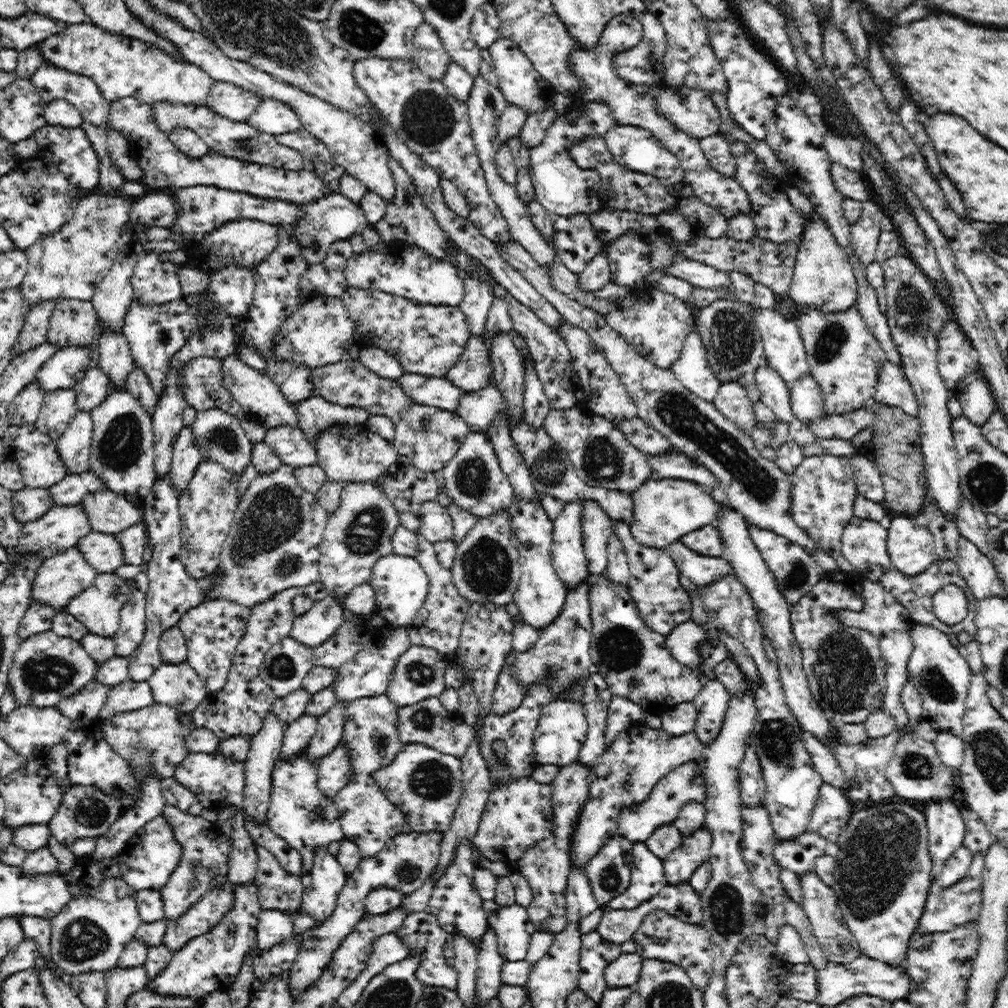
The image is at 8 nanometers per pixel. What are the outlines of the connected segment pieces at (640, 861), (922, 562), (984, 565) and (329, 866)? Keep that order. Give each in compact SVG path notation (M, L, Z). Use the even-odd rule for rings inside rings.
M643 842L634 843L630 884L622 894L602 904L602 910L634 909L656 896L666 885L662 862Z
M904 515L886 524L886 548L892 569L916 576L938 559L934 537L925 522L916 516Z
M960 537L956 562L974 600L988 597L1005 597L1002 581L988 557L978 551L978 547L966 537Z
M316 846L311 871L305 878L303 901L299 910L308 913L316 921L326 921L334 911L346 879L346 873L337 857L326 846Z

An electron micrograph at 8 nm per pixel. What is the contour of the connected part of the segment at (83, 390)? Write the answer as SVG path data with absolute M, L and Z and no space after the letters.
M90 367L73 388L77 409L91 412L114 390L110 377L99 367Z

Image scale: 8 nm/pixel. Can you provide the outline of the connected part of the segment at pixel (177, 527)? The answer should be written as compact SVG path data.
M169 474L156 476L151 494L142 503L143 521L147 526L149 546L153 553L148 562L149 589L145 605L145 636L140 647L129 657L129 679L135 682L148 681L157 667L163 664L159 651L162 633L178 624L180 617L191 608L210 600L211 590L221 579L221 569L202 578L192 578L181 559L181 520L179 513L180 491Z

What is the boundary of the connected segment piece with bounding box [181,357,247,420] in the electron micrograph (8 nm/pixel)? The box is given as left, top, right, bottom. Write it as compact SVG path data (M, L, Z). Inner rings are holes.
M198 357L187 362L183 368L181 391L189 406L197 411L219 408L240 420L247 417L241 404L225 387L219 358Z

